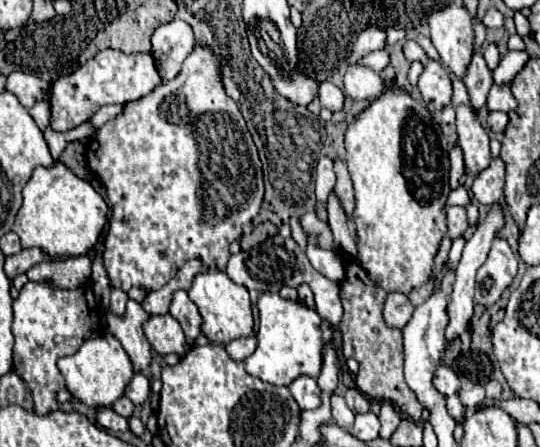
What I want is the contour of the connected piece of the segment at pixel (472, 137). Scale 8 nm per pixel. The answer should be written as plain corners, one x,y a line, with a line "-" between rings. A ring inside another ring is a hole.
462,104
456,108
456,126
458,126
458,144
464,152
466,168
472,174
480,174
488,168
492,156
488,148
488,132
482,128
478,116
472,112
470,106

